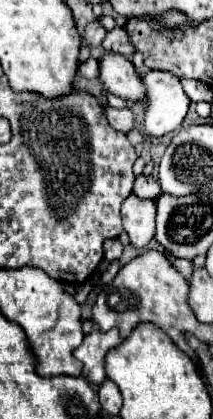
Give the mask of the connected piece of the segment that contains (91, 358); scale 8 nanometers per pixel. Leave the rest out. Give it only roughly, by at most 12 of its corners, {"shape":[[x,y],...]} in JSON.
{"shape":[[92,330],[74,350],[82,378],[102,384],[104,356],[122,342],[118,330]]}

